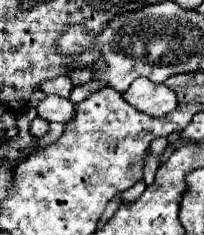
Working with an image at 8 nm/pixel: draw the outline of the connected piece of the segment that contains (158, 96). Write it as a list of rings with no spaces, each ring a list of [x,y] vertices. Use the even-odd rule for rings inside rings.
[[[148,78],[134,80],[132,88],[128,88],[124,98],[140,112],[146,112],[146,114],[158,116],[158,118],[162,118],[178,108],[176,92],[164,84],[156,84]]]

